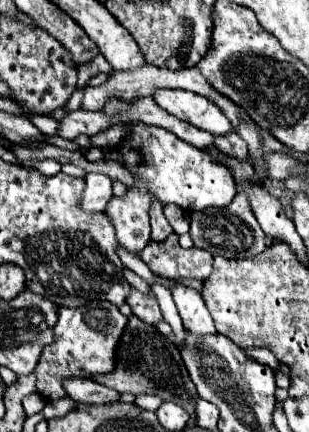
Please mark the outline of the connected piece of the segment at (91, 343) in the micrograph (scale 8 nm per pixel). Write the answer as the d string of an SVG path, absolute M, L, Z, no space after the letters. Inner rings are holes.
M98 301L92 305L82 305L76 309L58 309L58 321L54 325L54 343L42 349L42 357L34 369L36 391L48 401L66 397L62 381L70 377L90 379L92 375L110 373L114 369L114 355L122 329L126 327L128 317L118 311L116 305L108 301Z

